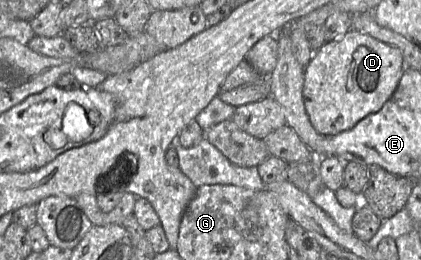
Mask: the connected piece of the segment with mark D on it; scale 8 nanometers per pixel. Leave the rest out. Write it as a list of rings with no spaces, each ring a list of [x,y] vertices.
[[[349,30],[343,36],[326,42],[315,51],[304,67],[303,102],[313,128],[323,136],[351,129],[361,119],[379,111],[396,90],[404,71],[402,52],[370,35]]]

